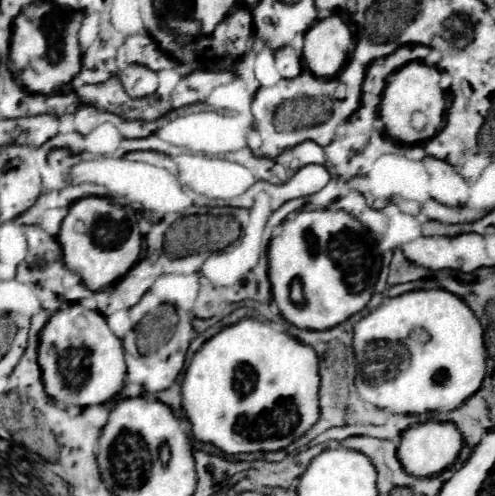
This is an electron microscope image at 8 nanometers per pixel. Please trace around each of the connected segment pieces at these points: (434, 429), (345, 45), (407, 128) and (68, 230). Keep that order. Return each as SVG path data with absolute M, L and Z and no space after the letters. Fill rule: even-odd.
M430 420L430 422L422 422L418 426L412 426L402 434L400 446L398 446L398 460L402 462L402 466L408 474L426 478L426 476L436 476L442 470L446 470L456 460L460 448L462 448L462 434L458 432L458 428L454 424Z
M340 16L318 20L304 36L302 60L310 74L318 78L334 78L344 68L354 40Z
M410 62L396 70L382 94L382 102L378 108L378 116L386 126L386 132L398 142L398 144L420 144L428 138L432 138L440 126L442 126L442 114L444 114L444 92L440 88L440 70L434 66L426 66L424 62ZM422 112L426 116L426 126L422 130L416 130L412 126L412 114Z
M88 196L76 200L58 232L58 242L62 246L64 264L82 278L86 288L102 290L104 286L120 280L138 260L142 236L134 214L112 204L108 198Z

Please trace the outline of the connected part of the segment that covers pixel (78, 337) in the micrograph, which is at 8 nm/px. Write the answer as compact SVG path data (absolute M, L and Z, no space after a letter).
M68 304L54 312L40 332L38 364L46 392L64 406L90 408L106 404L124 388L126 364L120 338L112 334L106 318L80 304Z

